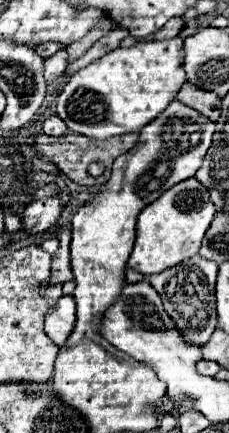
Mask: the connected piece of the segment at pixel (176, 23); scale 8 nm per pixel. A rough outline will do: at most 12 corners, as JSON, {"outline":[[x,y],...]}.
{"outline":[[173,17],[148,39],[172,39],[180,35],[183,17]]}

